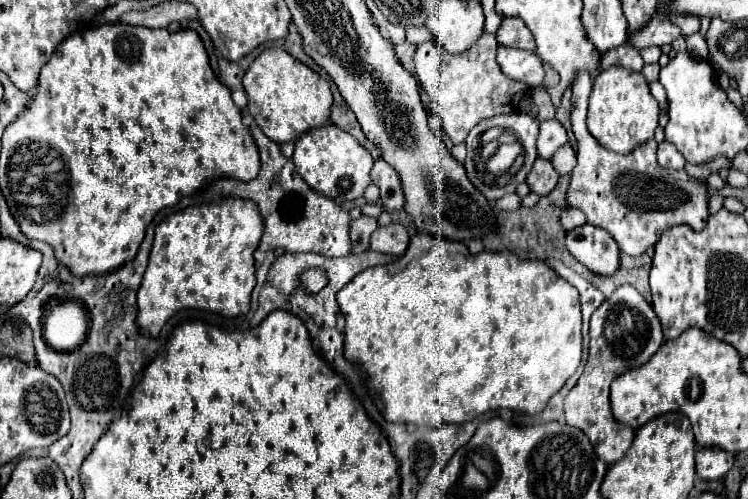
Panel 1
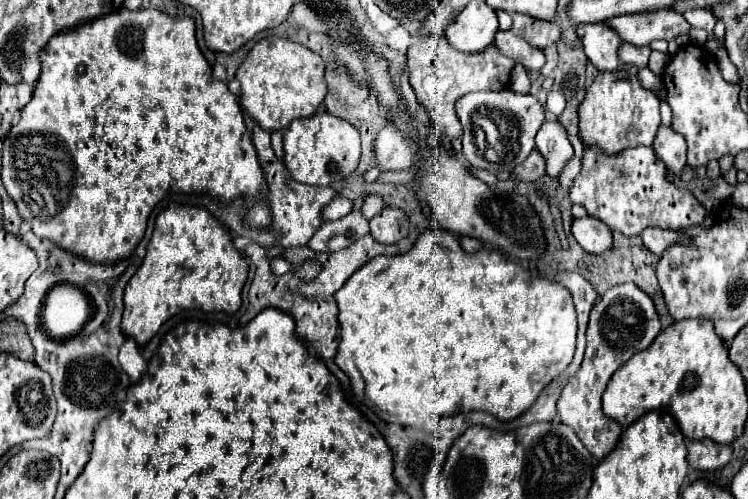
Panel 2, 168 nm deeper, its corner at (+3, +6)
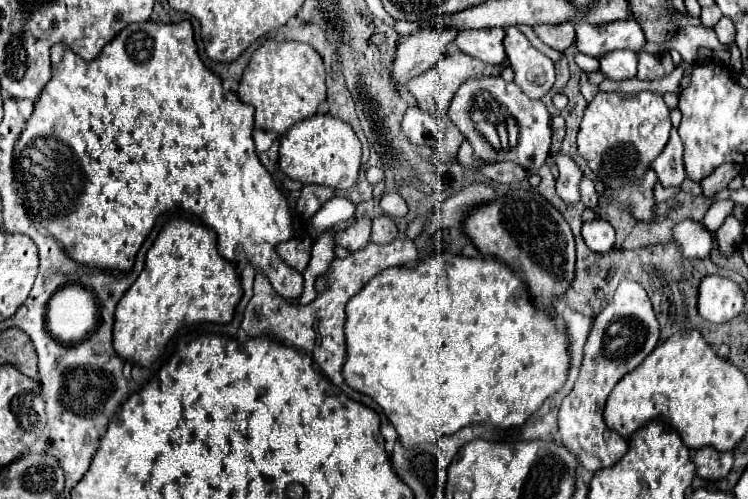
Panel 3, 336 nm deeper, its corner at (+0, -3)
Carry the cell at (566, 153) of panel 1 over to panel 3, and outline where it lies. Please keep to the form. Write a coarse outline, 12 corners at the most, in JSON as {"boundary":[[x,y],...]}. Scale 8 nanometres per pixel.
{"boundary":[[584,175],[580,179],[580,203],[596,211],[598,193]]}

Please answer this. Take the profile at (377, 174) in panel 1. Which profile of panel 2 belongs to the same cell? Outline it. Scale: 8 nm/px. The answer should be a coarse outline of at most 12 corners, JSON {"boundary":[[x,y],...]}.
{"boundary":[[387,124],[375,140],[377,166],[403,170],[411,166],[409,138]]}

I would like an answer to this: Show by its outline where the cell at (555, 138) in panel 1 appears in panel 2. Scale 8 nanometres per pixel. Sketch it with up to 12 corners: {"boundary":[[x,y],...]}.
{"boundary":[[559,122],[537,132],[547,174],[559,178],[573,146]]}

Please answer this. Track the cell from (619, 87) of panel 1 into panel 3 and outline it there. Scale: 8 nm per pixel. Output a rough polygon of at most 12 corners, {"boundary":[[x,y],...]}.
{"boundary":[[600,91],[578,153],[616,189],[662,153],[662,95]]}

